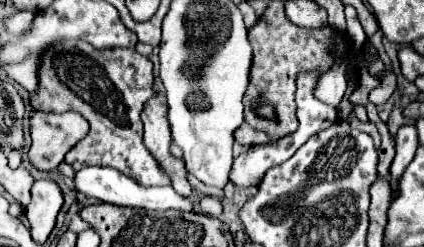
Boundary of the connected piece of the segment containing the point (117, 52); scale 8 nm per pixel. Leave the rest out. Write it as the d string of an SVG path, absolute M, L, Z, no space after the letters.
M91 44L75 46L75 50L53 50L45 52L41 58L41 72L39 72L39 90L31 98L33 110L41 112L81 112L81 116L91 124L91 130L77 148L71 150L71 154L65 156L65 162L71 164L75 170L81 170L85 166L109 166L119 170L121 174L133 178L137 184L143 186L165 186L169 184L169 178L165 172L161 172L161 166L149 150L143 144L143 122L141 122L141 110L147 104L147 100L153 96L153 64L149 58L141 56L135 48L111 48L97 52Z

